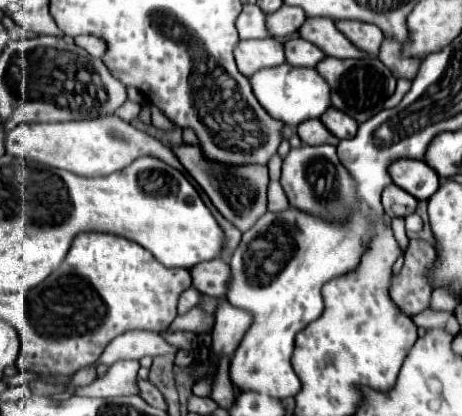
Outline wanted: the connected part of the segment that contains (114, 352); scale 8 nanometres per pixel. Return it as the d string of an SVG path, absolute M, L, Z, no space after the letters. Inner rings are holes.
M132 330L126 334L116 336L104 354L100 356L102 364L114 364L118 360L140 360L142 356L158 356L160 352L172 352L172 348L164 338L158 338L154 332L142 332L142 330Z

